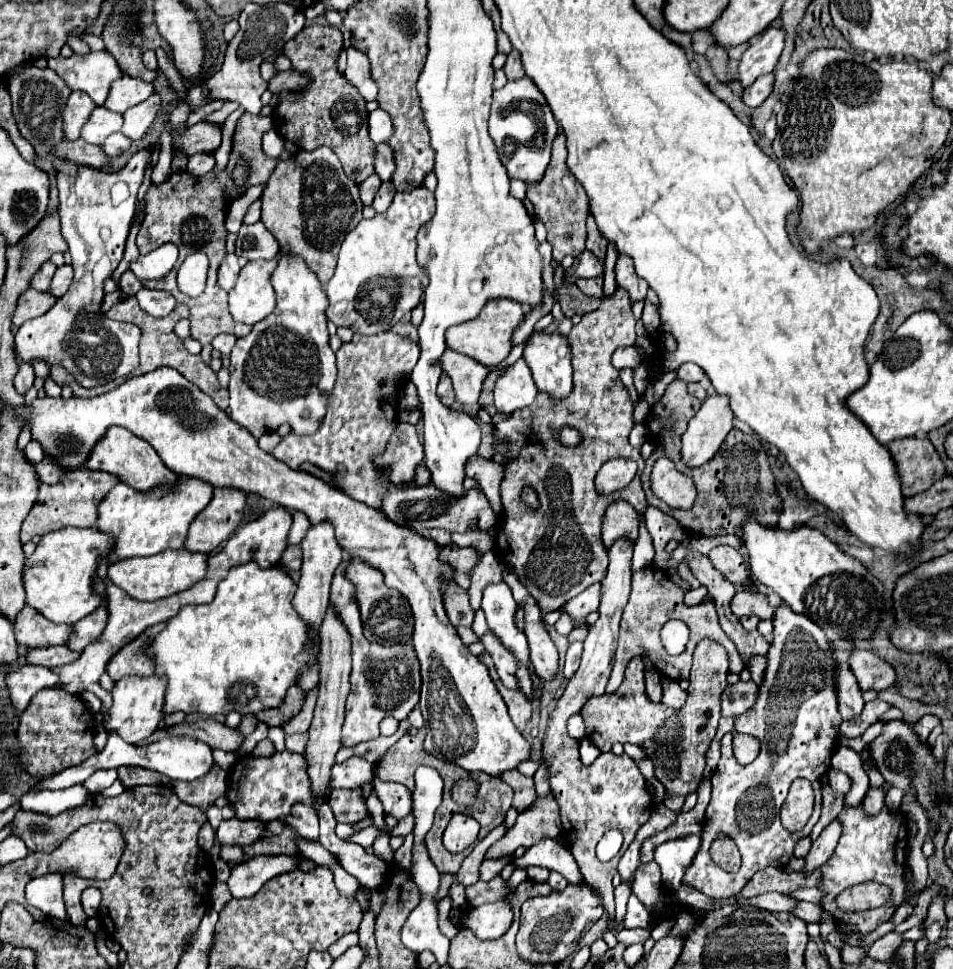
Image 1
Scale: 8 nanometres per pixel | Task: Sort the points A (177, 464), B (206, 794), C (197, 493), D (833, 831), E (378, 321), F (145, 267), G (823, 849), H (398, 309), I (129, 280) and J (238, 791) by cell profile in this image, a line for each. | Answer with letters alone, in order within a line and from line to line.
A
B
C
D G
E H
F
I
J

